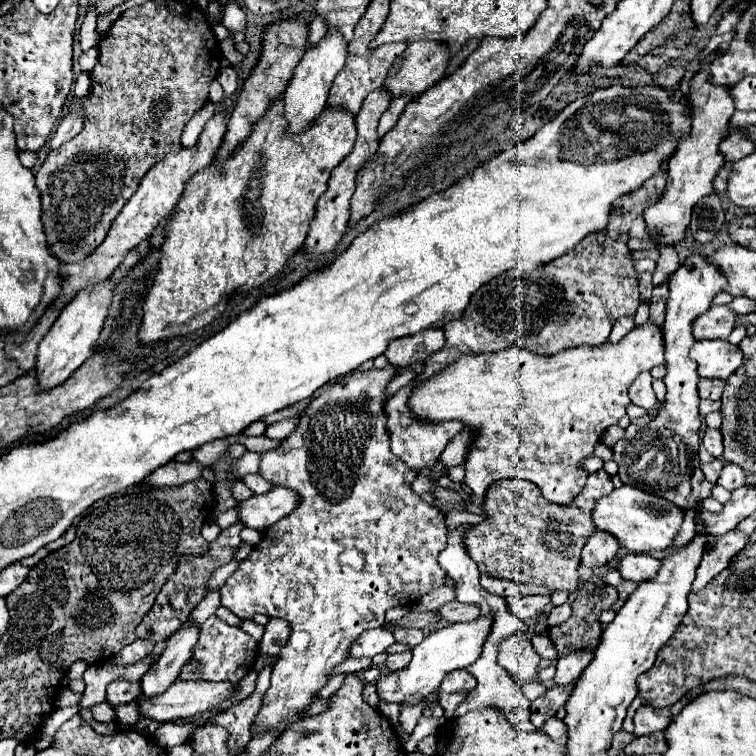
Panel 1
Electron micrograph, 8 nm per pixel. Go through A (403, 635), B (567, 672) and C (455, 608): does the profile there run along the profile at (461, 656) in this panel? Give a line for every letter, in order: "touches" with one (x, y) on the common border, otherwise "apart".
A: touches (420, 642)
B: apart
C: touches (464, 621)

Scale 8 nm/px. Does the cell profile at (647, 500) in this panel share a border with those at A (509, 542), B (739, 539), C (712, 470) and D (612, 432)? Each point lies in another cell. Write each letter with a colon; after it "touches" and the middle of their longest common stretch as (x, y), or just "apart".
A: touches (604, 495)
B: apart
C: apart
D: apart

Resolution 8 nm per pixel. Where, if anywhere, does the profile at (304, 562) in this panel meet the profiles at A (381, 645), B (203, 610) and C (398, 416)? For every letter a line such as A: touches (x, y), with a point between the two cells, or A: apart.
A: touches (360, 634)
B: touches (220, 597)
C: touches (390, 446)

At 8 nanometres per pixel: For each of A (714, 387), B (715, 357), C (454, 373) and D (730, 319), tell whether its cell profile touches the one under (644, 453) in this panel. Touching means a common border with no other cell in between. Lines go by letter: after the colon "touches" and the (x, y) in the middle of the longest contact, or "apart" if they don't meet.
A: touches (697, 389)
B: touches (694, 360)
C: touches (664, 344)
D: touches (693, 323)

